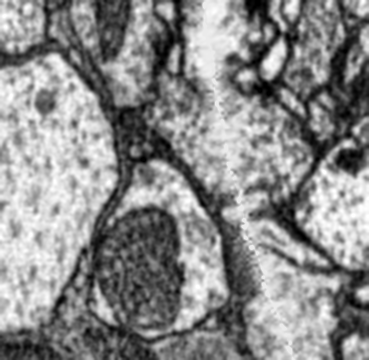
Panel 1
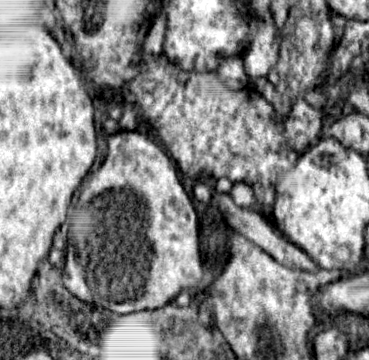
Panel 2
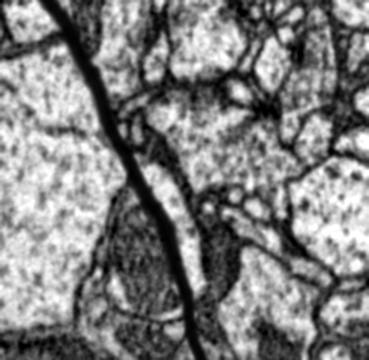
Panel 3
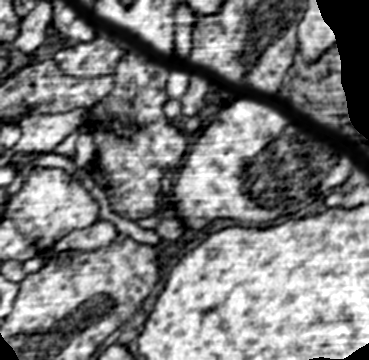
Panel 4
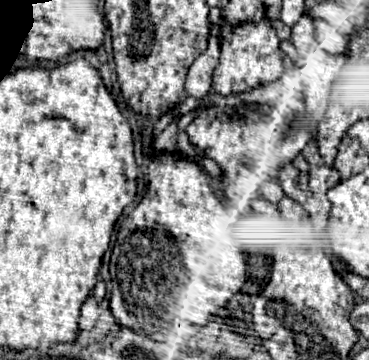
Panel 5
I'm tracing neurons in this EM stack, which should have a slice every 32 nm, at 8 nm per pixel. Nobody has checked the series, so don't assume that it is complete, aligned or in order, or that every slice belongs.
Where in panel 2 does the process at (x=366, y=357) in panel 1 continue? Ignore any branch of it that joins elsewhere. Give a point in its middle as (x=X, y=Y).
(x=331, y=348)

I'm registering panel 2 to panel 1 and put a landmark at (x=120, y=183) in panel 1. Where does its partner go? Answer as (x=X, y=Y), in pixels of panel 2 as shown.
(x=98, y=158)

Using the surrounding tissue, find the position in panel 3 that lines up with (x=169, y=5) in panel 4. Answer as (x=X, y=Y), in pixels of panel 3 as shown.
(x=348, y=273)

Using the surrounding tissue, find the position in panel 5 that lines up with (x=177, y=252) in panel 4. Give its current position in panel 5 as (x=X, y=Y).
(x=142, y=137)

